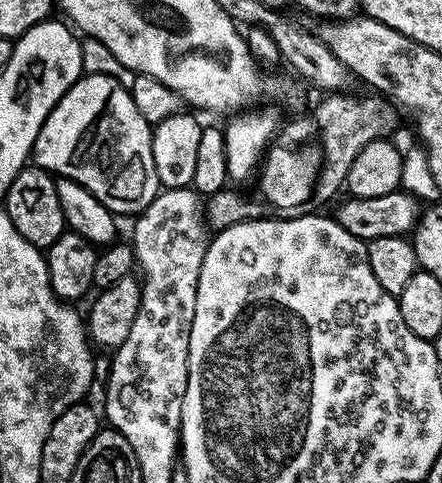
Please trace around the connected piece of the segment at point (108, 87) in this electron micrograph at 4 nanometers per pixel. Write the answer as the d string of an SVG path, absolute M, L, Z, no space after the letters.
M85 74L67 89L65 97L53 107L43 122L33 143L31 160L36 167L44 168L54 177L79 182L79 186L95 194L95 198L99 198L99 202L103 202L103 206L107 206L114 214L140 214L159 191L155 158L151 154L152 141L152 127L143 118L134 93L110 76Z

